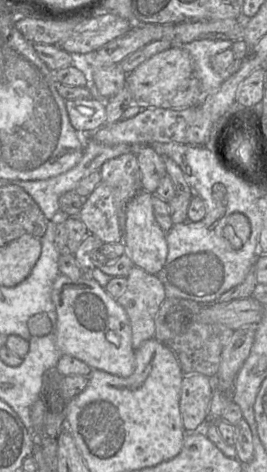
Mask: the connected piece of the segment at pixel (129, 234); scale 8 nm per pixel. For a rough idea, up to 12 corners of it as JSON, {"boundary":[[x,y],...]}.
{"boundary":[[141,191],[124,210],[122,243],[135,267],[157,275],[166,233],[153,194]]}

